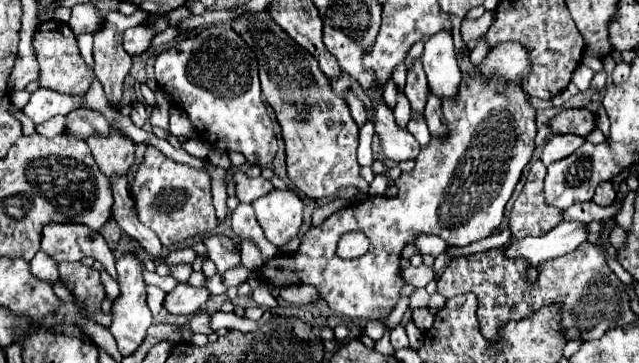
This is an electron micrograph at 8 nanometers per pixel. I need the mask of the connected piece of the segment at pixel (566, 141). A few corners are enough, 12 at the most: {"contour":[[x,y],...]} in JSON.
{"contour":[[572,134],[552,136],[542,152],[542,162],[550,166],[586,140]]}

